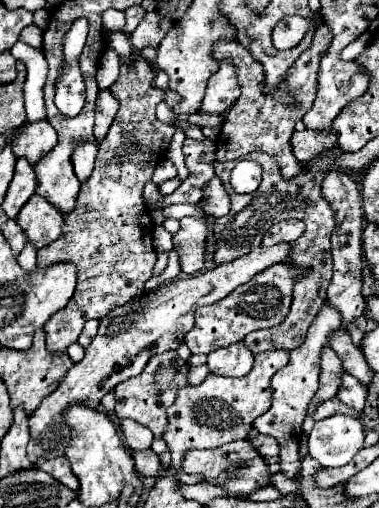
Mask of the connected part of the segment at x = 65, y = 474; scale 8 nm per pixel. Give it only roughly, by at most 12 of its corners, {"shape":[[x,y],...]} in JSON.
{"shape":[[65,456],[39,458],[37,466],[57,478],[63,486],[77,490],[71,482],[71,466]]}

